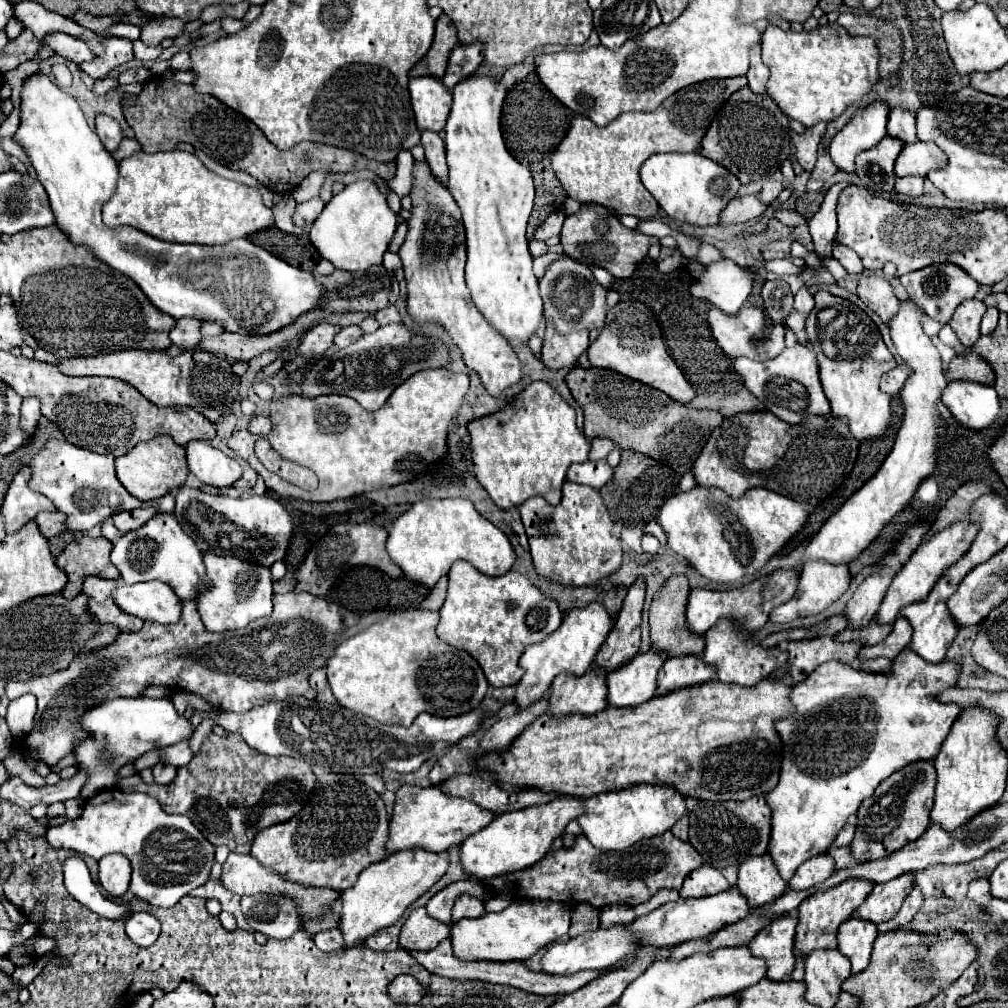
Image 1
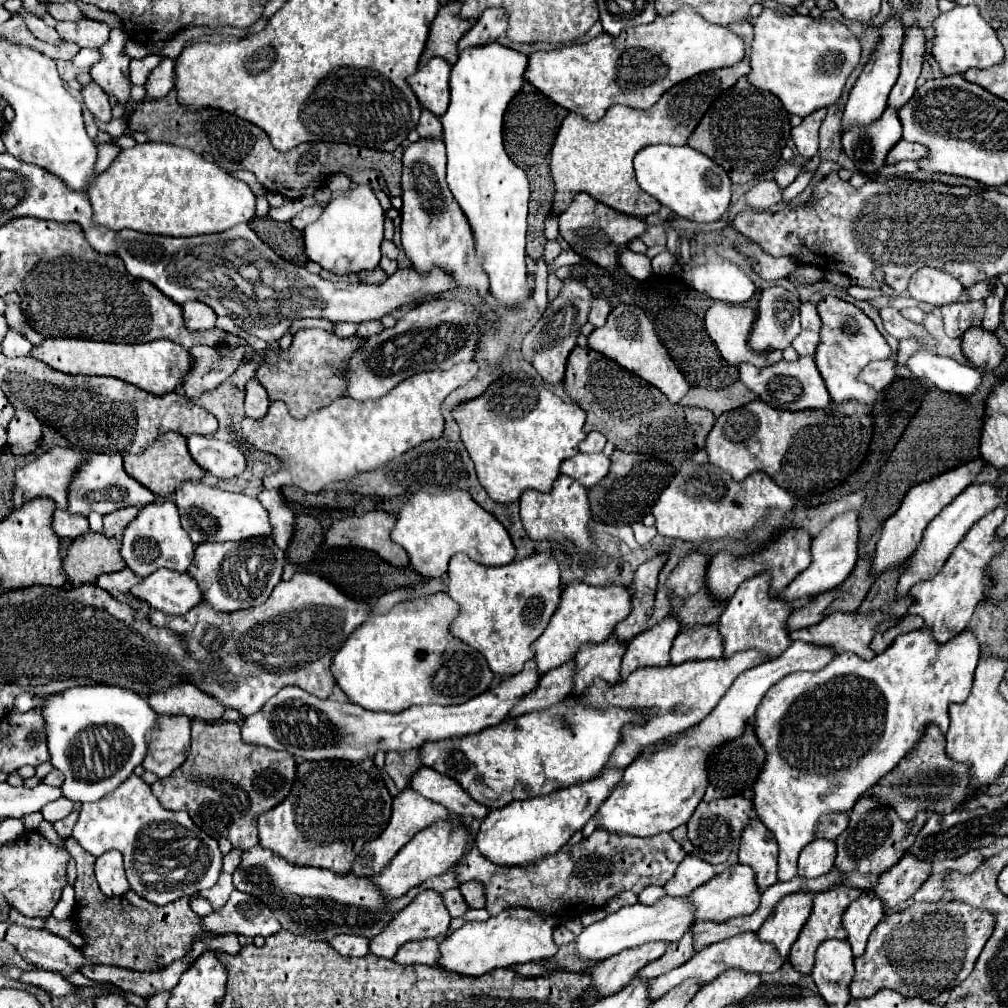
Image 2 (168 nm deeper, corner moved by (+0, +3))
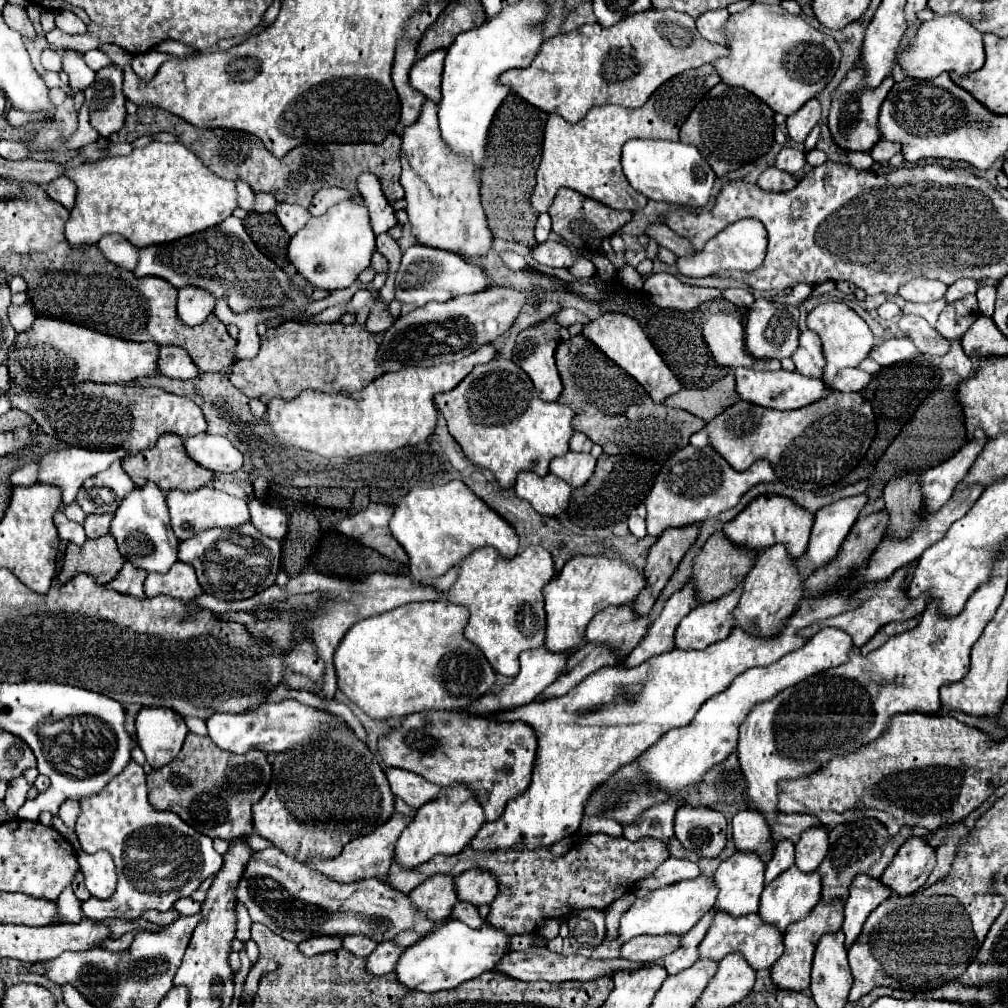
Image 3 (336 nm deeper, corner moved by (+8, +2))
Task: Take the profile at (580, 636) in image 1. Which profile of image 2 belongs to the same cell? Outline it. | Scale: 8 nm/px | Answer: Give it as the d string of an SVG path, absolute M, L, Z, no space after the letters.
M573 582L561 592L561 602L557 608L557 614L551 618L545 632L533 642L535 662L539 674L545 674L553 668L563 666L565 662L571 662L571 656L579 650L581 644L601 644L605 642L615 624L623 618L627 618L627 612L631 610L631 594L629 588L619 586L607 586L607 588L595 588L587 586L583 582Z

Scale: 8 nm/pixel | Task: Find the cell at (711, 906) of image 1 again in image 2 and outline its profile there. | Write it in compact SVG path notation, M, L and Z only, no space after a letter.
M737 864L733 868L727 868L725 872L717 874L717 880L709 880L707 884L695 888L687 900L691 904L695 904L695 922L697 920L711 920L711 922L725 922L729 918L735 916L745 916L755 912L755 908L759 906L761 894L755 888L755 874L751 872L751 868Z

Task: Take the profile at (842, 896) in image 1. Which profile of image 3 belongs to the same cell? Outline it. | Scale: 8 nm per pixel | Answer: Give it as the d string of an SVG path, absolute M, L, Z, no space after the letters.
M819 901L803 921L799 919L799 921L791 923L789 929L785 931L785 953L771 967L771 981L779 989L785 989L785 991L803 991L803 989L807 989L809 987L809 971L811 971L811 963L813 963L813 951L815 951L817 941L825 933L839 931L841 923L843 923L843 903L841 901L833 901L831 905Z

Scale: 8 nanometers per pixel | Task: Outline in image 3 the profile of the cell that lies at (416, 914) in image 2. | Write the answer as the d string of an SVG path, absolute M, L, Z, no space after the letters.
M435 875L425 879L417 889L411 891L409 897L419 909L425 909L427 917L435 923L447 919L455 903L459 903L455 881L449 875Z

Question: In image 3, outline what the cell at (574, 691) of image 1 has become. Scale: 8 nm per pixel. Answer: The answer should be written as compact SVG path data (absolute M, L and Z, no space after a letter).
M611 605L597 613L585 633L589 643L607 643L617 649L621 657L629 655L635 645L645 637L651 619L647 615L635 615L629 605Z

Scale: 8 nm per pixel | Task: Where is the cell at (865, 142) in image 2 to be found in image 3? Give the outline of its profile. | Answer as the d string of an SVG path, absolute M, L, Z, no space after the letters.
M861 59L855 61L855 67L845 75L845 79L837 85L837 89L831 93L831 109L829 109L829 131L833 135L833 141L847 151L869 151L879 137L877 117L879 117L879 105L883 103L883 97L887 97L887 91L893 87L893 75L885 77L885 81L869 89L865 83L865 69Z

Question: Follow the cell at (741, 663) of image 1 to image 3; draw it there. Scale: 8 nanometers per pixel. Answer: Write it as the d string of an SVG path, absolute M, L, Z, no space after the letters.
M783 543L771 545L767 551L759 553L753 569L749 571L749 575L745 579L745 589L743 589L741 601L739 601L737 609L733 611L735 625L739 625L743 629L749 629L751 621L757 619L759 635L763 635L763 637L777 635L781 631L781 627L785 625L785 621L795 611L795 607L799 605L799 601L803 597L803 591L805 589L803 589L803 579L801 579L801 573L799 573L797 559L789 557Z

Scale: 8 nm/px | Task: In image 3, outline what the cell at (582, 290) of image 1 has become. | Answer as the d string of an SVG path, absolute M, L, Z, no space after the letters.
M547 319L545 323L537 325L537 327L529 327L517 335L517 343L515 343L515 351L513 351L513 361L531 377L531 381L543 401L557 401L563 391L559 373L555 367L555 349L561 341L559 329L561 327L553 319Z

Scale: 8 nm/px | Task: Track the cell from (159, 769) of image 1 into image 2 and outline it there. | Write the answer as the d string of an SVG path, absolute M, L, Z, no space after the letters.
M159 716L159 736L151 740L151 752L143 760L143 768L157 778L171 776L187 758L189 726L191 718L187 716Z

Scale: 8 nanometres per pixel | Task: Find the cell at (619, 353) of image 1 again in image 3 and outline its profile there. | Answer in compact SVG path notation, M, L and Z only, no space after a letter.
M605 313L603 317L587 323L583 329L583 335L589 341L593 341L611 361L615 361L621 369L625 369L633 379L637 379L655 403L663 403L665 397L681 389L681 383L671 373L671 369L665 365L665 361L655 351L653 343L647 339L647 335L643 333L643 329L633 317L623 315L623 313Z

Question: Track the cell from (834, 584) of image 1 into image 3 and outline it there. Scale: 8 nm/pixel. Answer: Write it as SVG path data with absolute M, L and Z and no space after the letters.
M861 493L853 497L843 497L817 511L807 547L807 561L813 569L829 563L837 555L843 539L851 531L865 503L867 493Z

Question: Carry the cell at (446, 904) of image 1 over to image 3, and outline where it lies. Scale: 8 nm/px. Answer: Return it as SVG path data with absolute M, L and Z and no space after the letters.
M457 903L455 909L453 909L453 913L451 913L451 917L467 923L473 929L485 925L485 919L479 915L479 909L475 905L471 905L471 903Z

